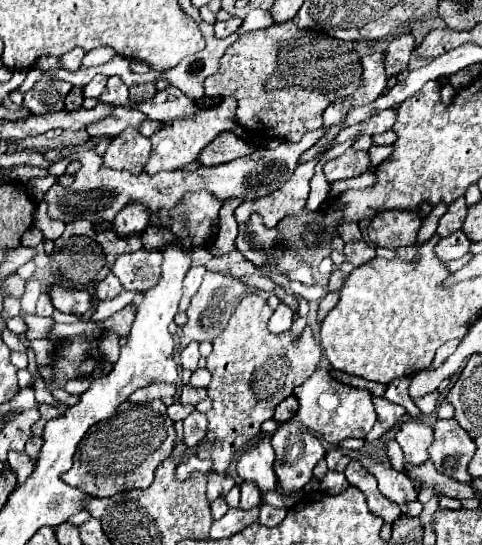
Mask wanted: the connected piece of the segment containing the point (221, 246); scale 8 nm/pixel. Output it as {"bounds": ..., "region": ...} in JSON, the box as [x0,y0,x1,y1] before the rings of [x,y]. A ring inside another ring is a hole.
{"bounds":[210,198,240,256],"region":[[[232,198],[232,200],[224,200],[222,208],[220,208],[220,226],[218,226],[218,236],[214,246],[210,248],[210,252],[214,256],[222,256],[228,254],[230,250],[234,250],[234,238],[236,238],[236,230],[238,230],[238,222],[234,218],[234,210],[240,200]]]}

